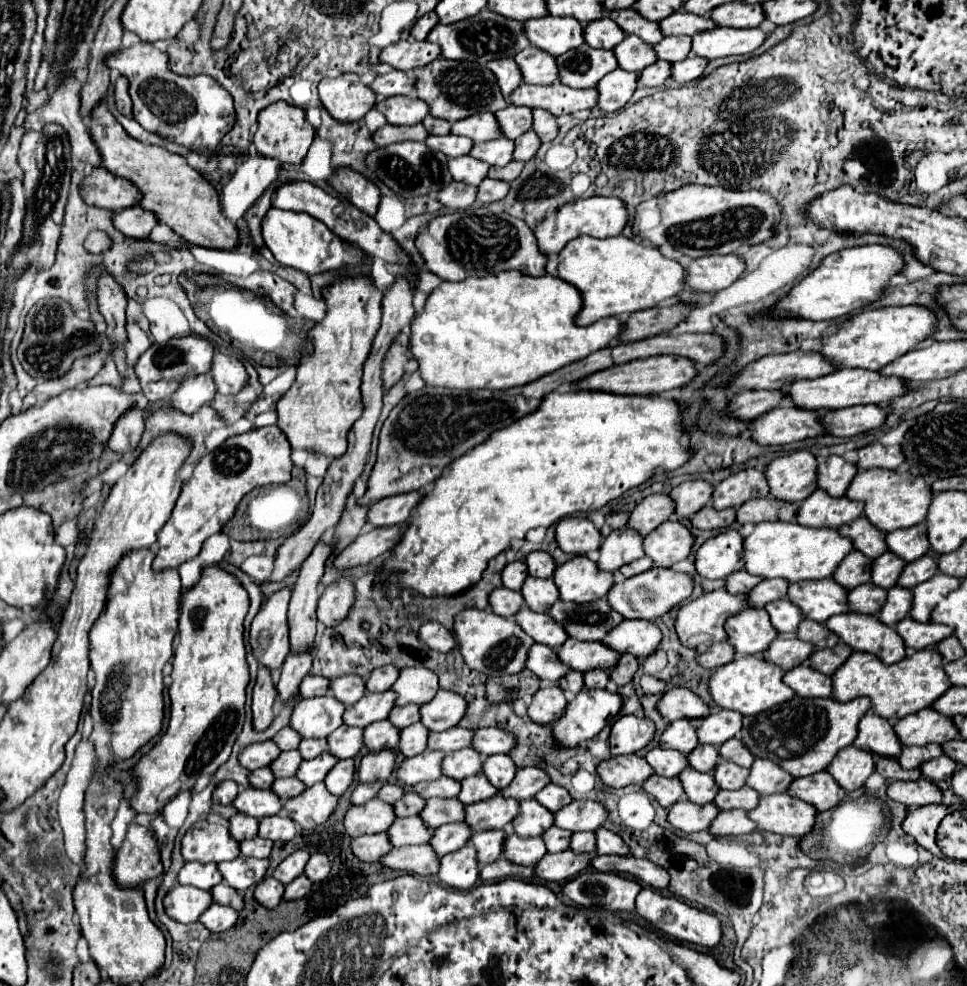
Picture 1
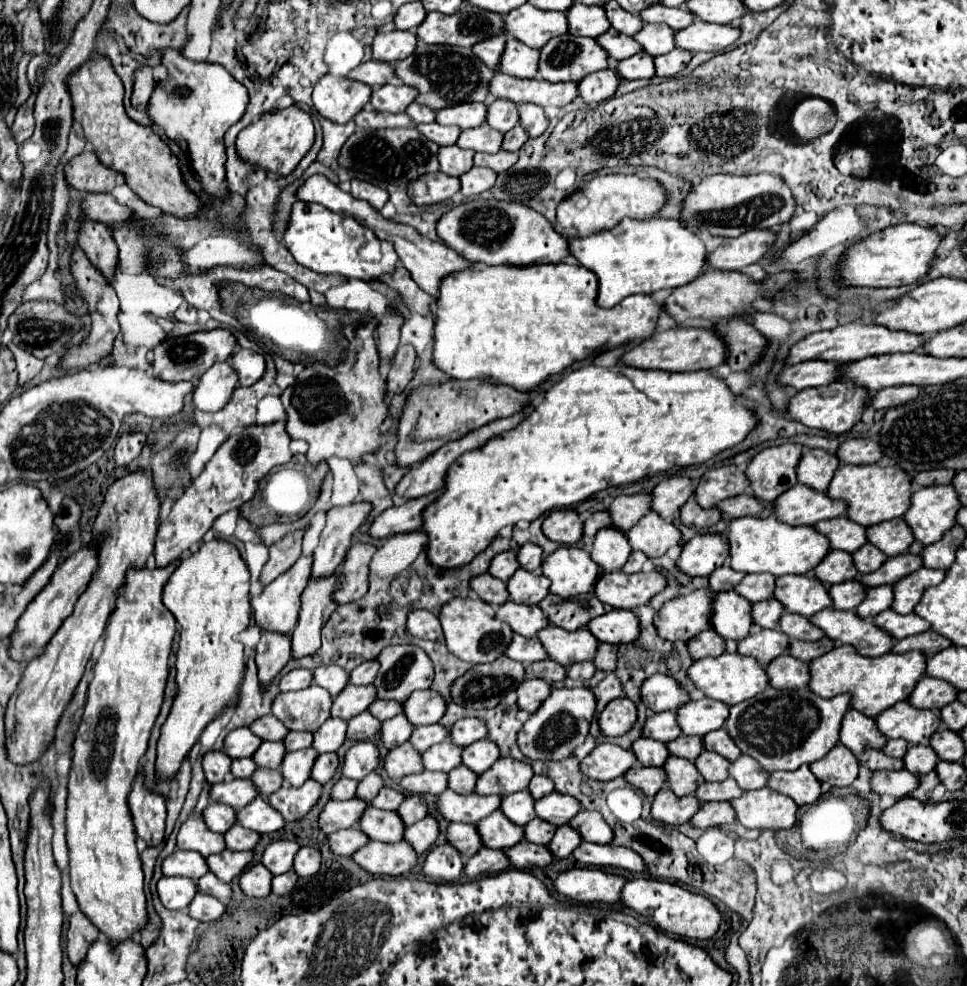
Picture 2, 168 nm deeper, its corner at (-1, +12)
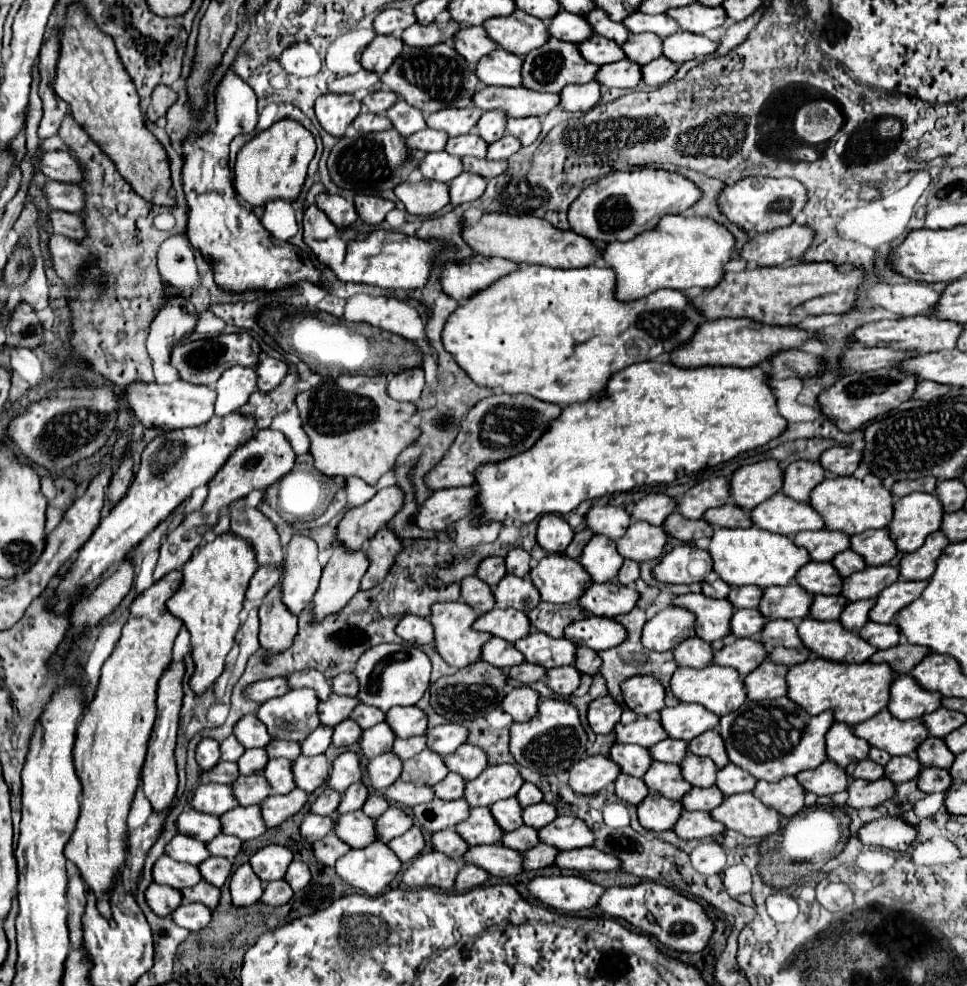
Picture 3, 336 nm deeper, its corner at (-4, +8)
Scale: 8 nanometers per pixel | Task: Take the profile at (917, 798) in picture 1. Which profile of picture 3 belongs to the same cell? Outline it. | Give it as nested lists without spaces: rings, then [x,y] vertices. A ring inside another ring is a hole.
[[[880,778],[876,782],[854,780],[848,784],[846,792],[848,792],[846,806],[856,808],[856,810],[876,808],[890,798],[890,792],[894,792],[894,784],[890,784],[886,778]]]

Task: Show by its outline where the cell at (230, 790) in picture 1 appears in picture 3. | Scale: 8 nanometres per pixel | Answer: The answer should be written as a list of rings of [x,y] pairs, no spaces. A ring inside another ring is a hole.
[[[202,738],[200,744],[196,746],[196,762],[200,764],[202,770],[212,768],[214,764],[220,762],[220,748],[214,738]]]

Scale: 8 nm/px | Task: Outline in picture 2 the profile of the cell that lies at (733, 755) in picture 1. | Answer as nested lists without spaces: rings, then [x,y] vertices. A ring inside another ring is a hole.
[[[719,728],[719,730],[709,732],[707,736],[703,736],[703,746],[705,746],[705,750],[717,752],[717,754],[729,758],[731,762],[741,756],[741,750],[735,746],[731,736],[725,732],[725,728]]]

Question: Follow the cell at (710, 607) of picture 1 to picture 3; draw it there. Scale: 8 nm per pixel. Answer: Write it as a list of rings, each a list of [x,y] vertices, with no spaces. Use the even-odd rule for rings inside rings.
[[[670,606],[646,620],[642,628],[642,646],[656,652],[672,650],[690,636],[694,636],[694,614],[684,608]]]

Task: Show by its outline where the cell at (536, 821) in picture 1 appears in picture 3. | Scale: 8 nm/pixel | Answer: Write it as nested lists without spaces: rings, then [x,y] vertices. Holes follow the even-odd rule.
[[[516,798],[498,800],[490,806],[490,812],[496,820],[496,824],[502,828],[502,832],[510,832],[522,826],[522,806]]]

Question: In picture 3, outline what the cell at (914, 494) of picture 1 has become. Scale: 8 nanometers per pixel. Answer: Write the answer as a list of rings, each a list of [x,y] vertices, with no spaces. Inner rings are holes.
[[[872,474],[864,476],[862,480],[856,480],[854,476],[848,476],[848,478],[830,476],[830,478],[822,480],[818,484],[818,488],[814,488],[810,492],[808,504],[822,516],[826,530],[844,532],[848,536],[860,534],[870,528],[886,528],[886,524],[890,524],[890,516],[894,510],[892,508],[894,498],[892,498],[890,490],[886,490],[882,486],[882,480],[878,480]]]

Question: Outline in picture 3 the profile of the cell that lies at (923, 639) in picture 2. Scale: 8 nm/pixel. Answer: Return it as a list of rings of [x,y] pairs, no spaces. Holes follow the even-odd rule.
[[[896,644],[888,650],[878,650],[876,656],[872,656],[868,662],[886,662],[896,674],[898,672],[910,672],[924,656],[926,656],[926,648],[918,648],[918,646],[910,646],[910,644]]]

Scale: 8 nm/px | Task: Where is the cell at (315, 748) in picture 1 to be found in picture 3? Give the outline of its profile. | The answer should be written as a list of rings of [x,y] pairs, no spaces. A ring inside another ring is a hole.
[[[270,740],[266,746],[268,758],[288,758],[296,760],[300,756],[298,752],[298,742],[288,742],[288,740]]]

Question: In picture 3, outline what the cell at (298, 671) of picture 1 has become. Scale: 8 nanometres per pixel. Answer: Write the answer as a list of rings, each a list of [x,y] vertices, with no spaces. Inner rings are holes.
[[[338,544],[334,548],[334,554],[330,556],[328,564],[324,566],[320,586],[314,596],[314,614],[318,620],[342,610],[350,602],[350,598],[360,590],[360,580],[366,574],[366,568],[368,568],[368,558],[366,558],[364,550],[354,552],[354,550],[348,550],[344,544]]]

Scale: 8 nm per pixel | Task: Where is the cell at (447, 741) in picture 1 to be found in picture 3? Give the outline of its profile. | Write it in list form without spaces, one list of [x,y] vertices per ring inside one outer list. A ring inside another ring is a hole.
[[[414,736],[414,738],[396,738],[392,746],[392,754],[396,754],[400,760],[406,760],[410,756],[416,756],[426,748],[426,736]]]

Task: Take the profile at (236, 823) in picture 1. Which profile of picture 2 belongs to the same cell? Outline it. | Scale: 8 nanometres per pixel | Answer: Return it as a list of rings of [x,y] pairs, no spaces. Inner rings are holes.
[[[211,802],[205,808],[203,818],[207,820],[207,828],[211,828],[213,832],[227,832],[237,822],[237,812],[227,804]]]

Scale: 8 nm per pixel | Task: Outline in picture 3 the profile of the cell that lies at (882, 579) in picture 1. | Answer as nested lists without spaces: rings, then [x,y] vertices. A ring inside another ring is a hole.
[[[844,550],[844,552],[838,552],[834,558],[832,558],[832,566],[834,568],[842,568],[842,570],[836,570],[842,578],[866,568],[866,564],[862,564],[862,560],[858,560],[858,556],[854,556],[850,550]]]

